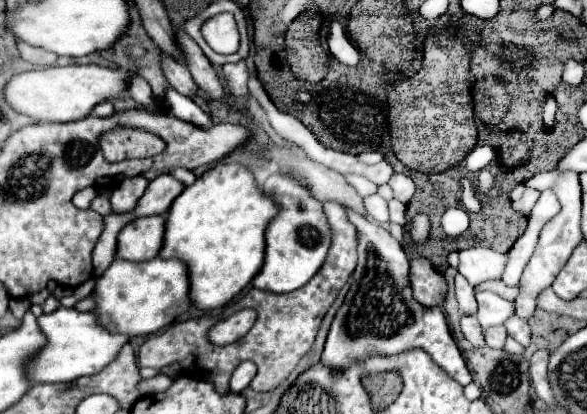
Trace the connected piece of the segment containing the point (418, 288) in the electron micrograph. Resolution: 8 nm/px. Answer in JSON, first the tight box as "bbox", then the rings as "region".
{"bbox":[409,257,447,307],"region":[[[425,257],[411,259],[409,283],[413,289],[413,299],[423,307],[441,307],[447,293],[447,281],[443,273]]]}

